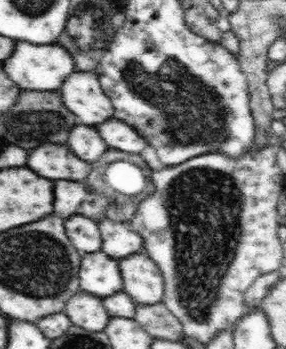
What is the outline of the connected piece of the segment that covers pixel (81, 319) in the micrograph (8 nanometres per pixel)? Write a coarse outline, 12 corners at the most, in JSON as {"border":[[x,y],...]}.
{"border":[[73,295],[64,312],[73,325],[104,331],[112,318],[104,300]]}

